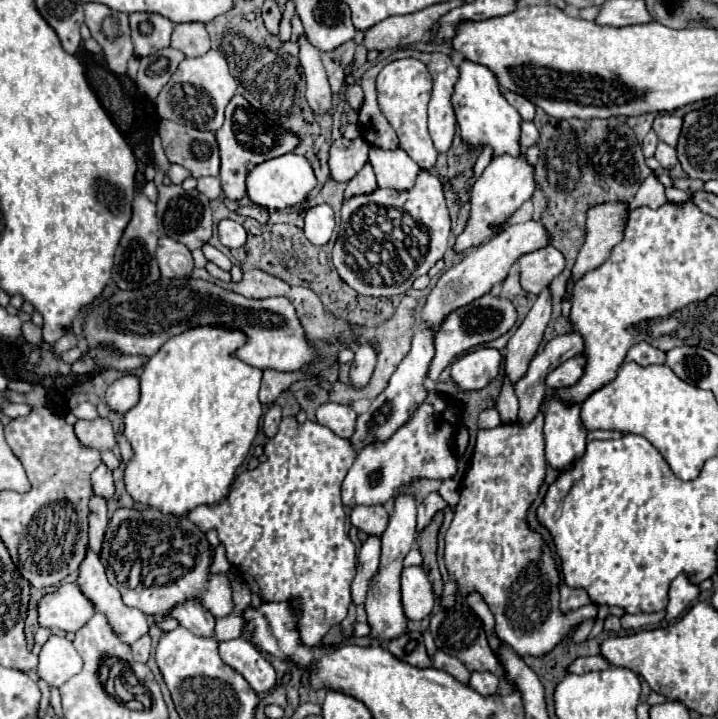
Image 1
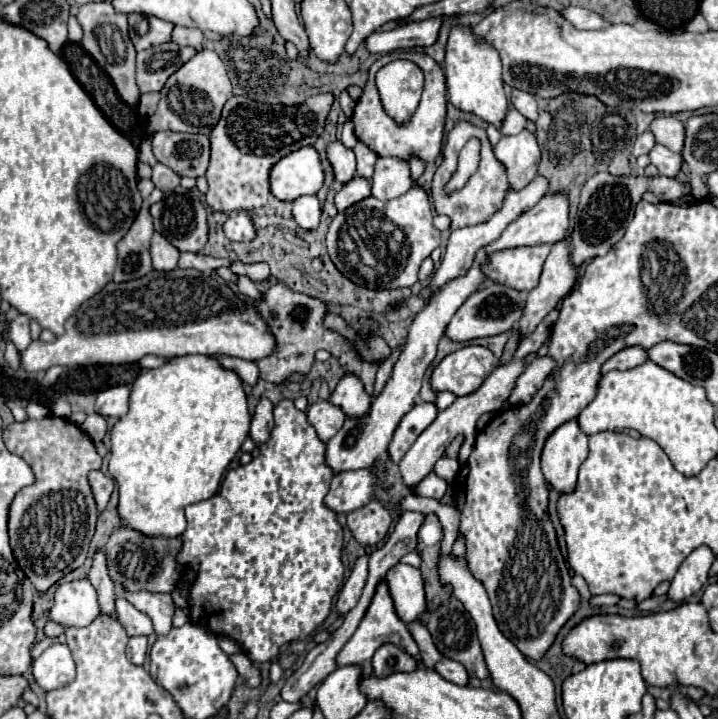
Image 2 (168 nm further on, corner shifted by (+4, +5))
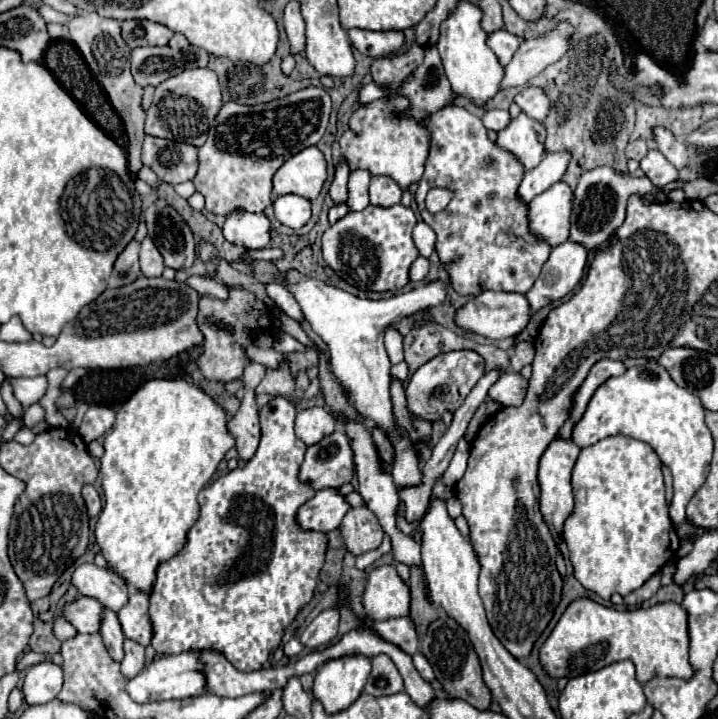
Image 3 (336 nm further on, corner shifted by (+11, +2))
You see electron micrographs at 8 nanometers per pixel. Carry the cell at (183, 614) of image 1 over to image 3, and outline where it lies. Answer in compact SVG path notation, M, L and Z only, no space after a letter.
M93 563L79 565L73 573L73 585L81 595L95 597L101 605L119 611L129 601L129 587L111 569L101 569Z

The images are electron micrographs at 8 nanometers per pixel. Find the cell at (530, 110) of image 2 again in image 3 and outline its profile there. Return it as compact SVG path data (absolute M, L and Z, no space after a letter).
M527 87L527 89L523 89L521 93L515 95L513 101L515 101L515 103L521 107L521 111L523 111L527 117L531 117L531 119L543 121L545 115L549 113L549 99L547 99L547 97L543 95L543 91L537 89L537 87Z

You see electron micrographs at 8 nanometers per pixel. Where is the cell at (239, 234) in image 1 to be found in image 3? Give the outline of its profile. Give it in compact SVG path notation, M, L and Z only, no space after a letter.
M233 211L225 225L223 235L229 243L247 247L247 249L263 249L271 237L269 237L269 219L261 213L247 213L247 211Z

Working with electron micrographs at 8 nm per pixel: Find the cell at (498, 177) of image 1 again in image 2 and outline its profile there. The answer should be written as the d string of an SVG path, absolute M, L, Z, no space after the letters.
M522 130L516 136L502 136L494 146L494 154L508 170L510 188L520 190L534 180L540 164L540 146L534 132Z

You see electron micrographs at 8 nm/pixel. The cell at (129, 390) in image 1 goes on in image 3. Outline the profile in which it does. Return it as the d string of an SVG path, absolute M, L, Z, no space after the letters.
M91 405L83 417L83 423L79 427L79 435L85 439L85 443L95 441L97 437L105 435L115 421L115 411L105 405Z

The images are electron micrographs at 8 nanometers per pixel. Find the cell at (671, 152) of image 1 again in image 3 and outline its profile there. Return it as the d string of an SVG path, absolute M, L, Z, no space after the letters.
M655 149L649 151L641 159L641 169L651 179L651 183L657 185L657 187L665 187L665 185L669 185L669 183L673 183L673 181L679 179L679 171Z

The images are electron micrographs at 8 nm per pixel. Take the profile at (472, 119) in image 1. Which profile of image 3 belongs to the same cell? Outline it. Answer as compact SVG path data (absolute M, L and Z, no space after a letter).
M459 1L455 11L441 23L441 35L437 41L441 63L445 67L453 93L467 97L475 107L487 107L487 103L495 97L505 77L505 69L501 67L497 55L485 43L487 35L479 25L481 15L483 13L475 5Z

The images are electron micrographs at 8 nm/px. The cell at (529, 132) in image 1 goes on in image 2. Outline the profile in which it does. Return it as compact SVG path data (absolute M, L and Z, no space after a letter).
M510 108L502 126L500 126L500 132L506 136L506 134L520 134L520 130L526 128L526 118L516 110L516 108Z

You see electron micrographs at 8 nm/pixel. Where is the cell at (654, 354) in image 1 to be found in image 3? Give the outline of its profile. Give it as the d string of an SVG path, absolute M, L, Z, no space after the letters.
M601 359L593 365L593 369L589 371L587 379L583 381L583 385L579 387L577 395L575 395L575 405L573 405L573 411L571 411L571 417L565 421L565 425L561 427L559 431L559 437L567 439L571 437L571 429L573 429L573 423L583 415L591 395L595 393L595 389L607 381L609 377L615 377L615 375L623 375L627 371L627 367L623 365L623 361L617 361L617 359Z

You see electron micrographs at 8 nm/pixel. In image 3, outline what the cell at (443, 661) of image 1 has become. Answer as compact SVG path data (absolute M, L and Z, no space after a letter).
M397 617L397 619L389 619L389 621L371 621L371 625L381 639L395 643L405 653L413 655L419 651L419 637L417 637L415 625L413 625L413 621L409 621L409 617Z

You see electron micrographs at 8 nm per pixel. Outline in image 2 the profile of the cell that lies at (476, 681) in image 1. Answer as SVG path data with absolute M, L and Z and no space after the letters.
M442 658L442 660L436 662L434 670L436 670L442 678L446 678L446 680L450 680L450 682L454 682L454 684L460 684L460 686L466 686L466 684L468 684L468 674L466 674L464 666L460 666L460 662Z

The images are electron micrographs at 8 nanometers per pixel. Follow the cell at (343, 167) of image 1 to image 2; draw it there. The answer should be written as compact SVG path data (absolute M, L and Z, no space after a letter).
M340 140L328 144L328 160L334 168L336 182L348 184L356 176L356 158L350 148L346 148Z

